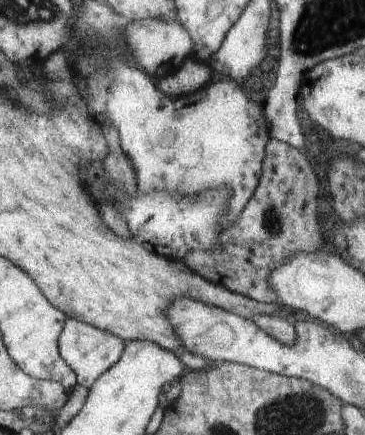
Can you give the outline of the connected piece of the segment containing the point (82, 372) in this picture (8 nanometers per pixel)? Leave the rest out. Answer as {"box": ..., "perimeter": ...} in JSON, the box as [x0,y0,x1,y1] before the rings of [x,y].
{"box":[59,318,125,389],"perimeter":[[[67,318],[59,337],[59,353],[68,367],[74,371],[77,383],[90,389],[103,373],[120,361],[125,348],[125,341],[119,337],[74,318]]]}

